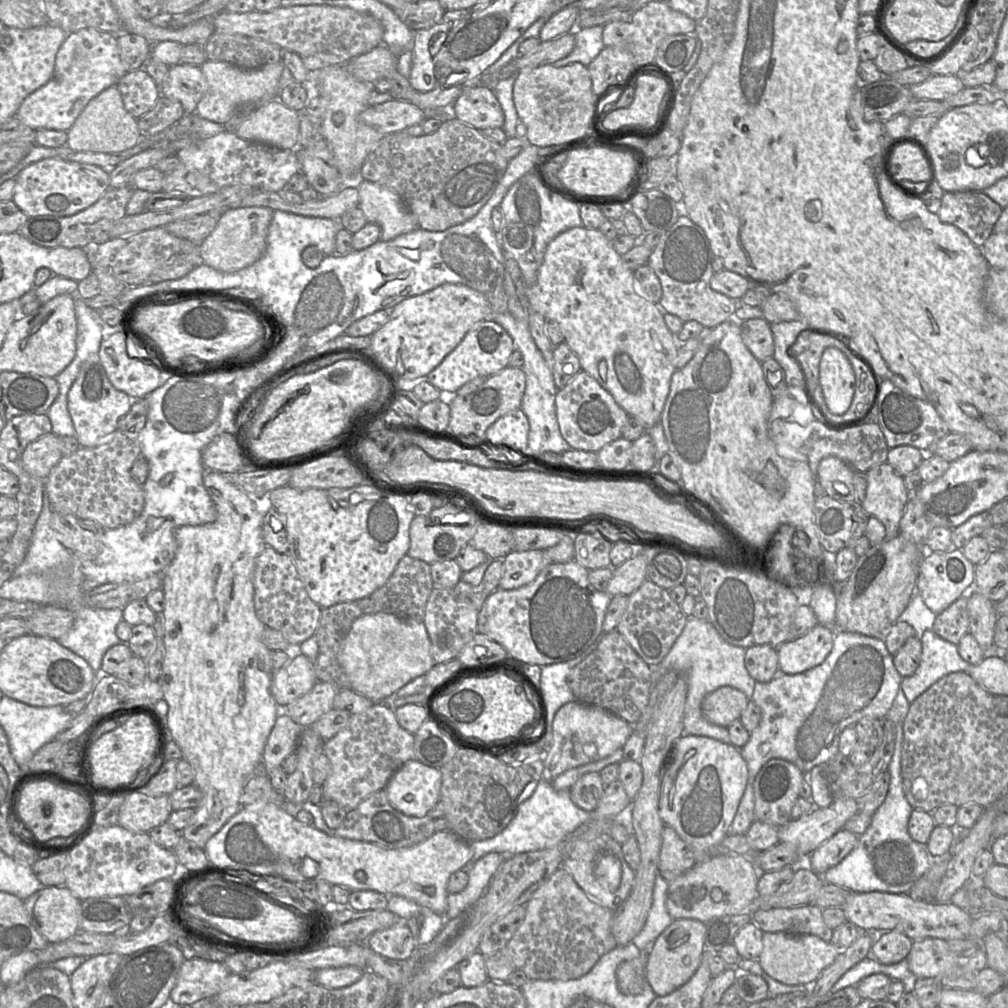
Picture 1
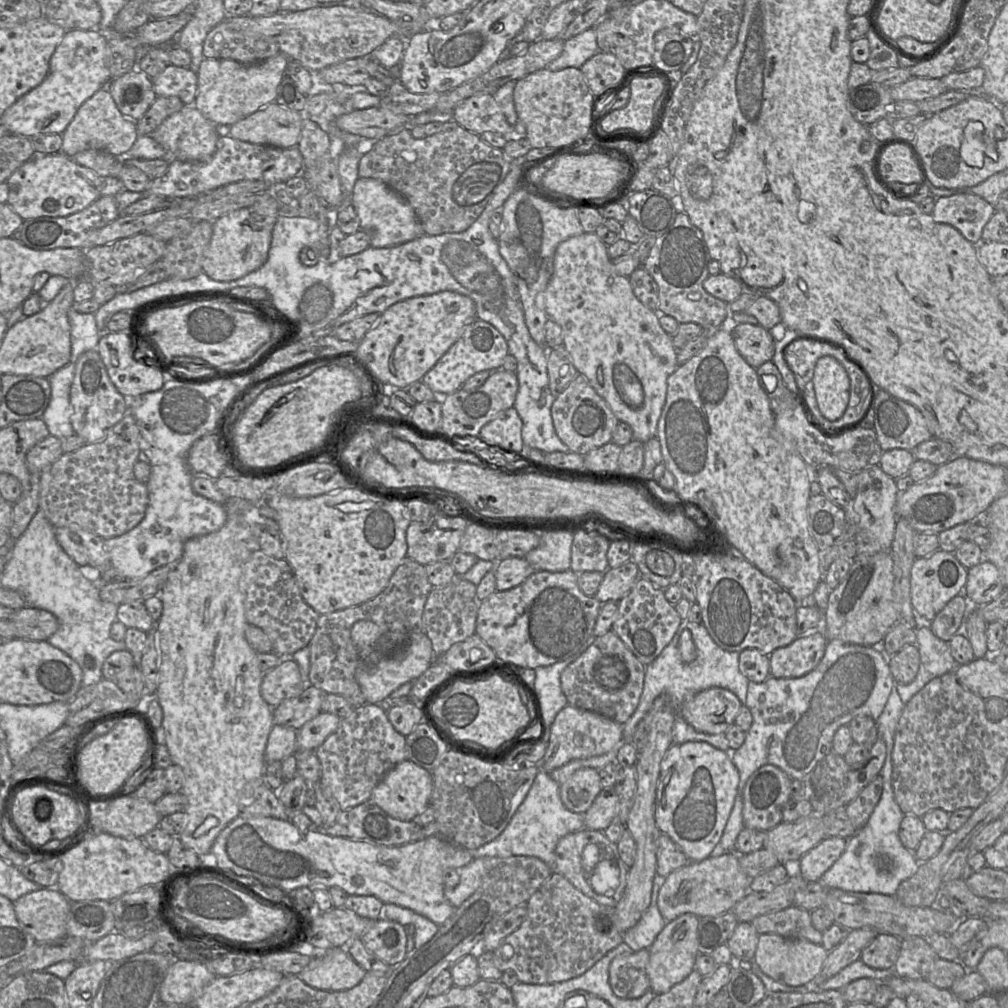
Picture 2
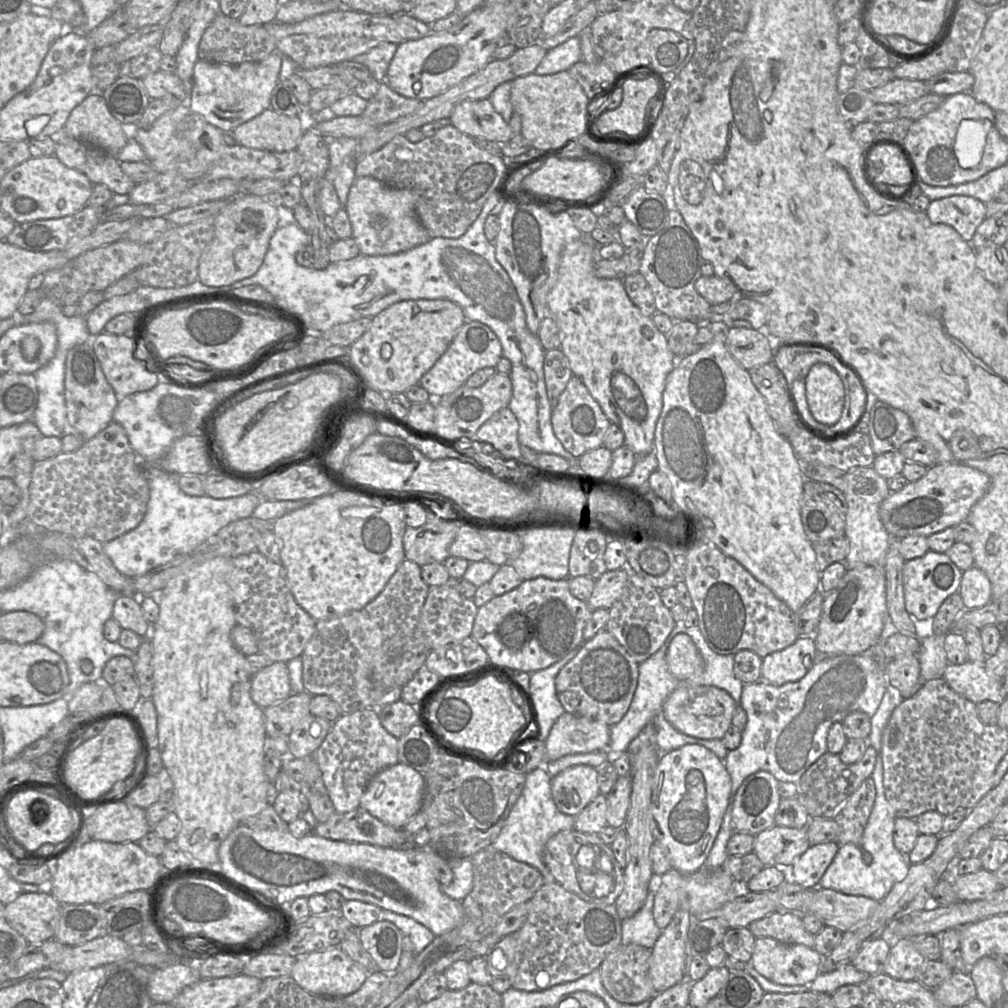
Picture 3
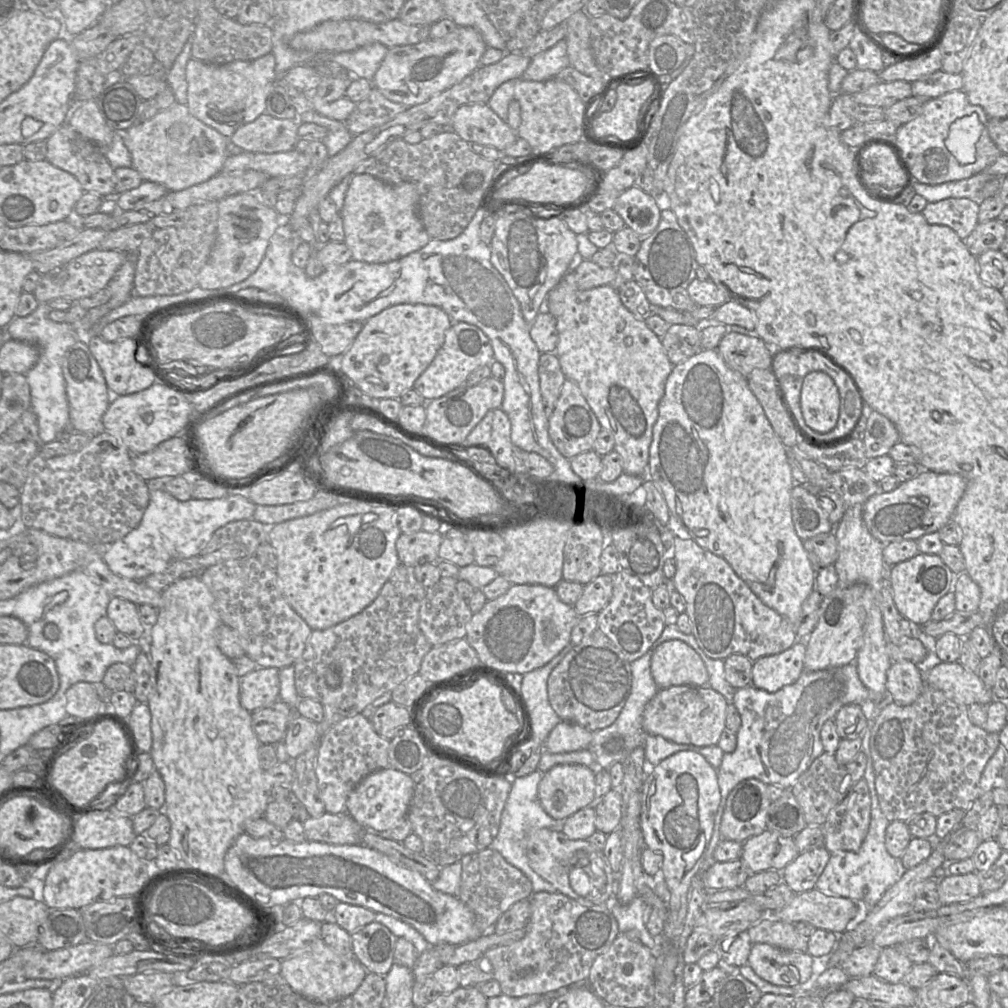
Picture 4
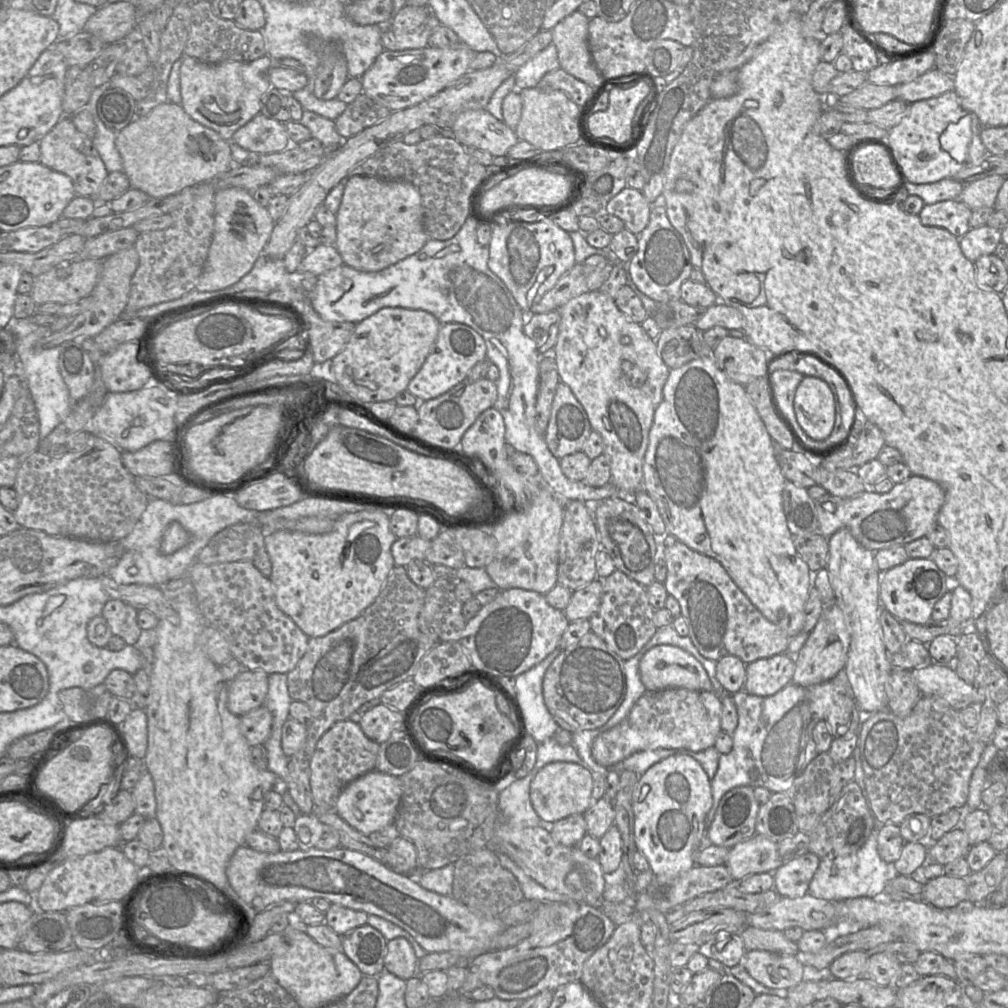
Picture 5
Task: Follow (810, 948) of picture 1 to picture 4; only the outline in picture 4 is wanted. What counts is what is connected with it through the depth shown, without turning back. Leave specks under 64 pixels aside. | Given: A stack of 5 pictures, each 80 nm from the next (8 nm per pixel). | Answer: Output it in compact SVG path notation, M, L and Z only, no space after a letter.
M755 943L751 947L748 965L771 984L793 987L810 978L814 960L807 951L782 950L767 943Z

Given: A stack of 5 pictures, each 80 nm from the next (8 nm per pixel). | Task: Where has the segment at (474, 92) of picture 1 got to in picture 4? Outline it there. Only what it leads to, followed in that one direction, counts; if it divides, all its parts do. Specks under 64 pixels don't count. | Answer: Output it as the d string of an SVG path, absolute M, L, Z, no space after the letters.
M486 103L460 106L453 116L452 129L470 144L492 146L501 152L518 138L517 131Z

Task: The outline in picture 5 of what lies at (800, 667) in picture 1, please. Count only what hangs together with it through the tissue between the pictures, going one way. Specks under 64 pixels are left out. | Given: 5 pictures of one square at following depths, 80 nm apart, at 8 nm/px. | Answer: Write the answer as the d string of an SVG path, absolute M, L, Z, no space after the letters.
M787 653L758 659L746 665L743 690L755 696L772 696L792 683L794 671L794 656Z

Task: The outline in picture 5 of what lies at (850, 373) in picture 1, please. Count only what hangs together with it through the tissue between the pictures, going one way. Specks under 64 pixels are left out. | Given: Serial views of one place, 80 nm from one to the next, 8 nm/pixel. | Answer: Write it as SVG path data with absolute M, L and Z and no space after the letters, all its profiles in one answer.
M805 376L794 397L797 421L813 440L827 439L835 425L836 404L829 384L819 376Z

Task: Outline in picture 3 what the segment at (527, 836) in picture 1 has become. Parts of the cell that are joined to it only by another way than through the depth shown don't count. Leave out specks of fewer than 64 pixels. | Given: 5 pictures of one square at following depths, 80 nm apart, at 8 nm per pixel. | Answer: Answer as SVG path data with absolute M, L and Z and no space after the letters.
M543 765L526 775L522 793L512 807L500 834L492 844L483 849L503 852L517 861L535 867L543 875L544 883L553 881L543 862L547 841L561 831L572 830L575 824L574 816L564 814L556 807L551 793L551 779Z

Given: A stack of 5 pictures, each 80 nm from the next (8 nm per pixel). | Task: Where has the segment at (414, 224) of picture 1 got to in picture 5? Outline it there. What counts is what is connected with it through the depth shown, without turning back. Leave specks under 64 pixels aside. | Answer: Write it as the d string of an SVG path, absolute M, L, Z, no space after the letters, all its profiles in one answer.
M356 175L345 181L336 213L336 249L343 263L358 271L376 272L415 254L430 239L422 225L421 197L405 180Z

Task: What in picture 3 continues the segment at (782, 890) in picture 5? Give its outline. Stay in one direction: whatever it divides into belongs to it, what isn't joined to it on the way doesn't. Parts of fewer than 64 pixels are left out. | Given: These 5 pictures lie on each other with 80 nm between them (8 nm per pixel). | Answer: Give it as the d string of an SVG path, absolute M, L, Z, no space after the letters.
M825 842L810 846L789 868L790 879L804 888L814 889L833 861L840 846Z

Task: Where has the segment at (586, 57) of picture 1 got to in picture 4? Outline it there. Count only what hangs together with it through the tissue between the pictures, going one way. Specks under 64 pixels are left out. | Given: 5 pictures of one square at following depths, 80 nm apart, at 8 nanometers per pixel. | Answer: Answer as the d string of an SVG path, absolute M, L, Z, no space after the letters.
M565 39L550 49L535 55L522 75L529 81L545 81L554 78L559 72L570 65Z

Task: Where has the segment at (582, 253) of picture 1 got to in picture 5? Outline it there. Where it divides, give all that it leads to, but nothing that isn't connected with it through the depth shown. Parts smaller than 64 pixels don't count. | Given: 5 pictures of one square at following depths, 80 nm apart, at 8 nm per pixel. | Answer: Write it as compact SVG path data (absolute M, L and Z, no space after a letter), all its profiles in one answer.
M596 290L581 294L569 300L566 304L561 306L558 311L560 314L558 337L551 353L557 364L557 371L560 382L563 382L569 386L577 400L583 406L588 416L592 430L598 432L602 437L604 444L603 454L608 455L610 458L610 483L612 483L618 489L619 493L624 495L632 495L636 491L642 490L643 462L649 444L649 432L653 424L655 411L663 399L663 388L671 369L659 356L657 352L656 341L644 331L639 323L632 321L628 316L626 316L617 308L614 298L603 293L602 291Z

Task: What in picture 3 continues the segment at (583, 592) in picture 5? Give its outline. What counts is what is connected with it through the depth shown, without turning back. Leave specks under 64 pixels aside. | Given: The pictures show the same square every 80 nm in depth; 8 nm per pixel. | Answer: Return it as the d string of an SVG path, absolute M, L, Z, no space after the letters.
M627 567L617 570L607 570L601 575L594 585L590 597L586 600L592 610L599 608L609 609L618 600L626 586L629 569Z

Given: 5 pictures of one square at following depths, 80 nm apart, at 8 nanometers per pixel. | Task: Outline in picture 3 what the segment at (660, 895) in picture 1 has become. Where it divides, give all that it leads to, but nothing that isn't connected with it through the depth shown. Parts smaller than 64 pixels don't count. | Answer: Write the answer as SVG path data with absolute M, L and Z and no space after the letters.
M653 882L643 906L631 917L623 919L622 944L637 944L652 949L660 936L660 929L653 917L657 882Z

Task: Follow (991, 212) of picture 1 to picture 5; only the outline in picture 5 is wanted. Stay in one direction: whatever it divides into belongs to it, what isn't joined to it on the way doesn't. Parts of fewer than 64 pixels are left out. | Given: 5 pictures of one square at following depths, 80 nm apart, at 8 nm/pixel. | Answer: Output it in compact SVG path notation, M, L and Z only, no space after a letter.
M952 199L925 204L918 215L923 225L945 228L960 239L970 230L972 210L958 199Z

